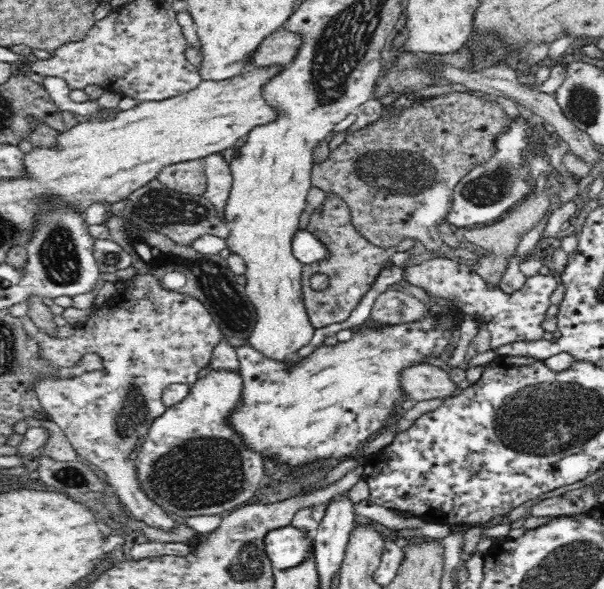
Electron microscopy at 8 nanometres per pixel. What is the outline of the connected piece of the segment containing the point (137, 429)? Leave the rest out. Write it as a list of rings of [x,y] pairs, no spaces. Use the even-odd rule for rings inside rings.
[[[137,273],[134,275],[134,281],[116,283],[116,288],[119,291],[110,301],[98,306],[87,321],[75,326],[76,333],[73,336],[63,340],[43,332],[36,336],[40,358],[47,365],[59,368],[75,366],[83,354],[95,353],[103,360],[103,370],[81,374],[81,380],[77,380],[77,384],[59,384],[59,378],[49,375],[40,377],[34,383],[34,392],[46,418],[65,433],[71,447],[80,457],[103,471],[108,484],[115,489],[120,500],[126,505],[126,510],[134,518],[159,530],[175,529],[182,533],[183,530],[175,526],[175,520],[166,510],[144,493],[137,469],[131,464],[131,454],[137,450],[141,438],[147,436],[153,421],[167,410],[168,406],[162,401],[165,388],[171,384],[193,385],[199,379],[199,371],[208,366],[213,350],[222,338],[222,332],[201,301],[161,288],[153,275]]]

